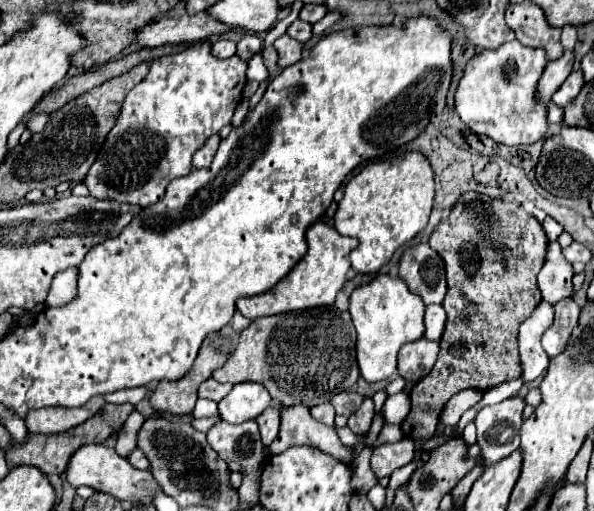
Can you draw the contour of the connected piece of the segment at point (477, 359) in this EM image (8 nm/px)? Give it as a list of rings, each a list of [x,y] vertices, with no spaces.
[[[468,192],[454,206],[448,220],[444,220],[428,244],[440,252],[446,266],[446,282],[448,292],[442,302],[446,312],[446,328],[440,338],[440,354],[430,370],[420,382],[416,382],[410,390],[412,410],[400,424],[406,438],[422,438],[428,440],[436,432],[436,424],[444,404],[464,388],[486,390],[498,386],[506,380],[520,378],[520,354],[518,354],[518,328],[520,324],[534,312],[534,308],[542,302],[540,290],[536,288],[536,272],[540,272],[540,264],[544,264],[548,238],[544,234],[542,224],[530,216],[520,204],[504,204],[494,198]]]

